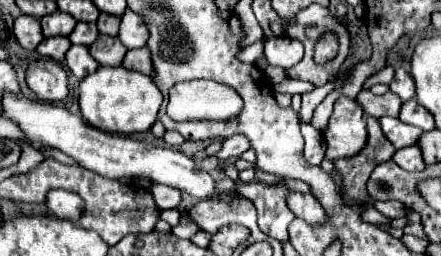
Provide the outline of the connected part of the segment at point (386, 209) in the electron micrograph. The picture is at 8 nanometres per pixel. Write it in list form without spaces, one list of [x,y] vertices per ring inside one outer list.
[[[397,200],[376,201],[373,206],[388,219],[404,217],[412,211]]]

